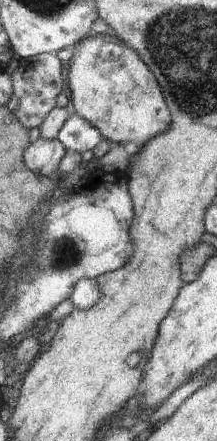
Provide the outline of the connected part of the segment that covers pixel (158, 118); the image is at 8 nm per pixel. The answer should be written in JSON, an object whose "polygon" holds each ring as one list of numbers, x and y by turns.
{"polygon":[[114,33,89,35,83,38,69,59,68,87,76,113,101,130,114,144,147,143,163,129,168,129,170,115,153,79,137,53]]}

